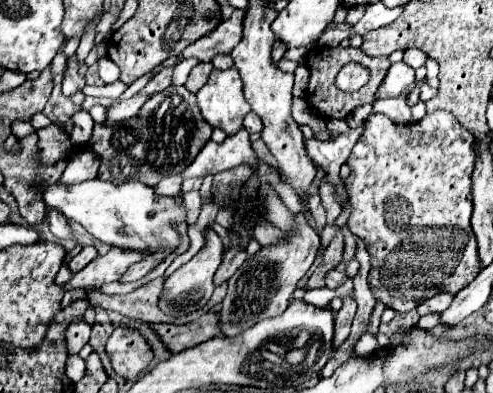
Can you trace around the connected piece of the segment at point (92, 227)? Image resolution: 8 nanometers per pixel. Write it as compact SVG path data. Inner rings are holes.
M93 178L71 186L55 182L45 186L43 200L47 206L63 212L69 220L75 220L81 226L85 226L85 230L95 238L99 238L101 242L123 250L137 250L143 254L147 252L143 260L127 268L127 272L121 276L121 282L141 280L155 266L159 266L167 256L171 256L181 242L181 234L175 230L175 224L187 222L185 204L177 202L171 196L159 196L153 186L147 186L135 180L113 184L113 182Z

